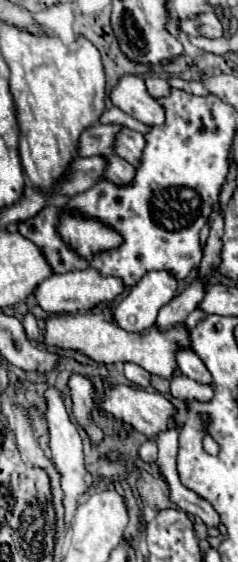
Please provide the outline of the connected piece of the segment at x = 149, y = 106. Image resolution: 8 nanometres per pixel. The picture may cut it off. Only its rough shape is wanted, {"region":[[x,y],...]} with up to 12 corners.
{"region":[[126,74],[110,92],[122,112],[142,124],[162,124],[162,106],[144,80]]}

